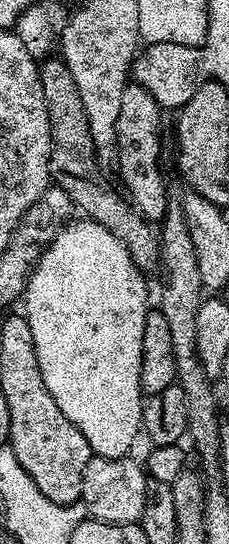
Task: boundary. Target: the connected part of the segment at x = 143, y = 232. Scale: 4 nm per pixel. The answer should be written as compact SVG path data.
M58 56L45 57L39 65L39 78L50 116L51 181L70 195L73 205L79 211L81 209L87 219L98 221L127 247L131 260L141 272L151 274L155 269L157 271L161 265L159 235L153 225L121 193L119 195L108 180L107 171L96 156L90 124L69 67Z

